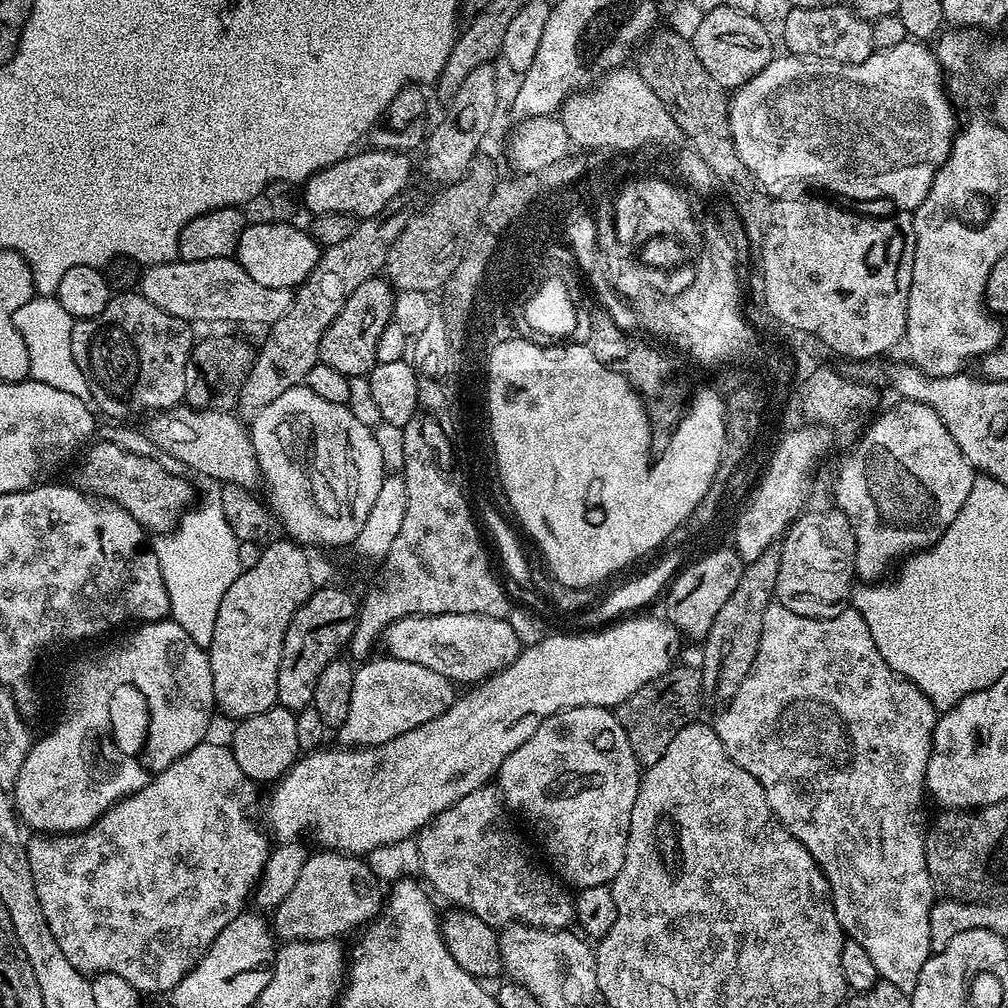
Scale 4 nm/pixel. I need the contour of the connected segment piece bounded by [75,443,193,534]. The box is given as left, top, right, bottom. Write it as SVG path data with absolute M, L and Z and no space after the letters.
M95 444L83 453L84 461L75 483L93 497L110 500L119 508L125 508L149 533L171 532L193 503L191 482L167 472L158 461L148 456L127 452L116 444Z

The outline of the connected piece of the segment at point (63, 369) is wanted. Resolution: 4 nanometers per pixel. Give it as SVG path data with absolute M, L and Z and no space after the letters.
M55 298L30 300L26 306L14 312L12 322L25 339L29 354L29 377L47 386L54 386L57 390L74 394L82 402L91 405L93 383L88 375L78 370L78 362L74 362L74 350L70 350L70 334L74 321L70 314L66 314L66 310L62 310L59 302Z

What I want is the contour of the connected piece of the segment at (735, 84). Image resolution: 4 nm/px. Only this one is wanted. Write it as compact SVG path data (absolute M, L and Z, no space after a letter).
M715 8L703 13L700 32L696 35L699 48L698 62L706 66L710 78L725 90L741 88L750 78L754 78L774 58L772 36L768 28L752 12L740 12L737 8Z

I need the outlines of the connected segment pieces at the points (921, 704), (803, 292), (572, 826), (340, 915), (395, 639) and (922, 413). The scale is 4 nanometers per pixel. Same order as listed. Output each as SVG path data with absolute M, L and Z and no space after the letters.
M779 602L766 606L766 614L762 617L762 638L758 642L758 654L754 658L754 666L750 674L746 674L746 682L738 686L738 694L730 698L727 704L719 709L714 719L714 727L722 746L726 746L726 754L746 774L754 774L766 794L766 802L770 802L770 810L780 819L786 830L810 850L814 862L822 870L828 883L830 899L834 906L834 914L842 926L845 937L870 954L874 962L874 970L878 970L880 980L890 986L898 986L898 990L912 993L918 986L918 974L922 966L926 966L933 950L930 946L930 910L934 903L932 879L926 866L926 820L924 824L924 800L926 801L926 762L930 762L932 735L936 729L938 709L932 705L930 698L918 690L906 678L897 676L886 666L882 654L874 646L870 638L870 630L866 630L866 622L862 622L862 614L849 606L842 614L834 618L806 618L802 614L794 614L794 610L786 610Z
M776 198L772 200L772 213L768 229L764 232L764 242L759 249L760 264L764 267L764 304L768 307L768 316L795 329L806 330L809 334L817 335L845 361L872 360L883 352L888 352L904 339L906 330L906 314L908 313L908 295L912 285L912 271L914 270L914 234L911 223L895 224L892 220L875 220L872 216L859 216L856 212L847 212L836 204L827 204L824 200L788 200Z
M578 706L546 718L542 726L538 726L538 730L530 734L530 738L526 738L506 762L502 762L498 791L509 813L520 815L536 831L545 854L556 863L559 879L579 890L599 884L611 885L618 870L622 870L630 814L638 798L641 775L642 765L634 758L630 738L626 738L626 730L622 730L617 722L615 711Z
M331 850L313 851L302 866L302 874L298 874L298 882L294 882L290 894L286 894L286 898L282 898L280 905L271 913L270 927L273 933L284 942L344 938L351 928L359 929L379 916L382 907L382 892L380 896L379 887L381 888L381 885L361 857Z
M469 612L403 616L384 629L382 648L383 644L391 659L418 662L418 666L426 666L426 670L434 670L434 674L442 674L460 686L475 685L501 672L522 651L518 634L514 634L507 619Z
M906 399L896 403L861 434L860 441L853 446L852 453L845 458L836 476L834 504L842 514L846 514L854 530L856 575L864 582L879 581L885 575L883 572L888 567L891 569L901 558L922 552L938 542L950 522L958 518L958 510L962 510L962 502L966 502L970 495L974 479L974 469L934 409L922 402Z

